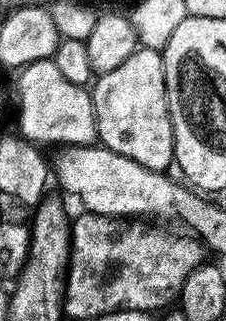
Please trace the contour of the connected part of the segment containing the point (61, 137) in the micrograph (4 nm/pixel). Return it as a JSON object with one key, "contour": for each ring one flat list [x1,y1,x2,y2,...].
{"contour":[[52,59,30,63,20,75,25,82,24,138,37,145,93,145,98,142,93,97,85,87,67,81,67,77,59,73]]}

